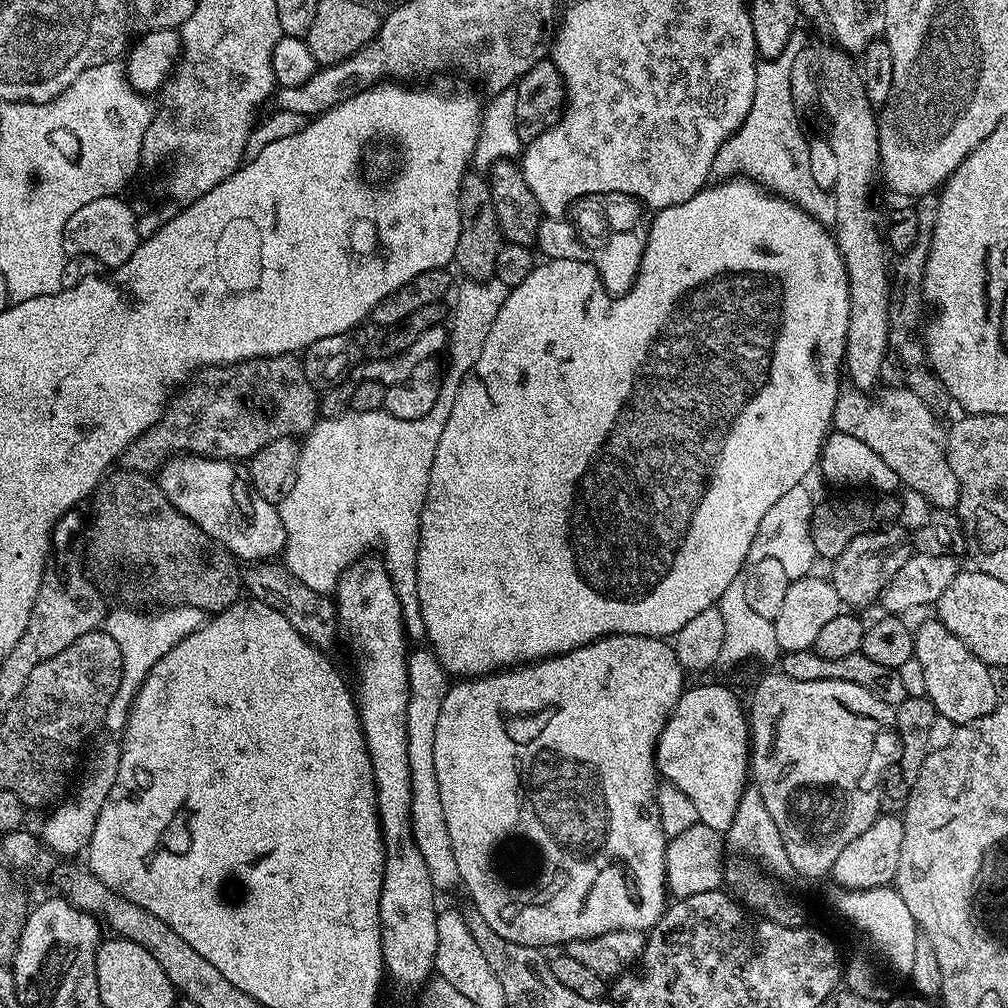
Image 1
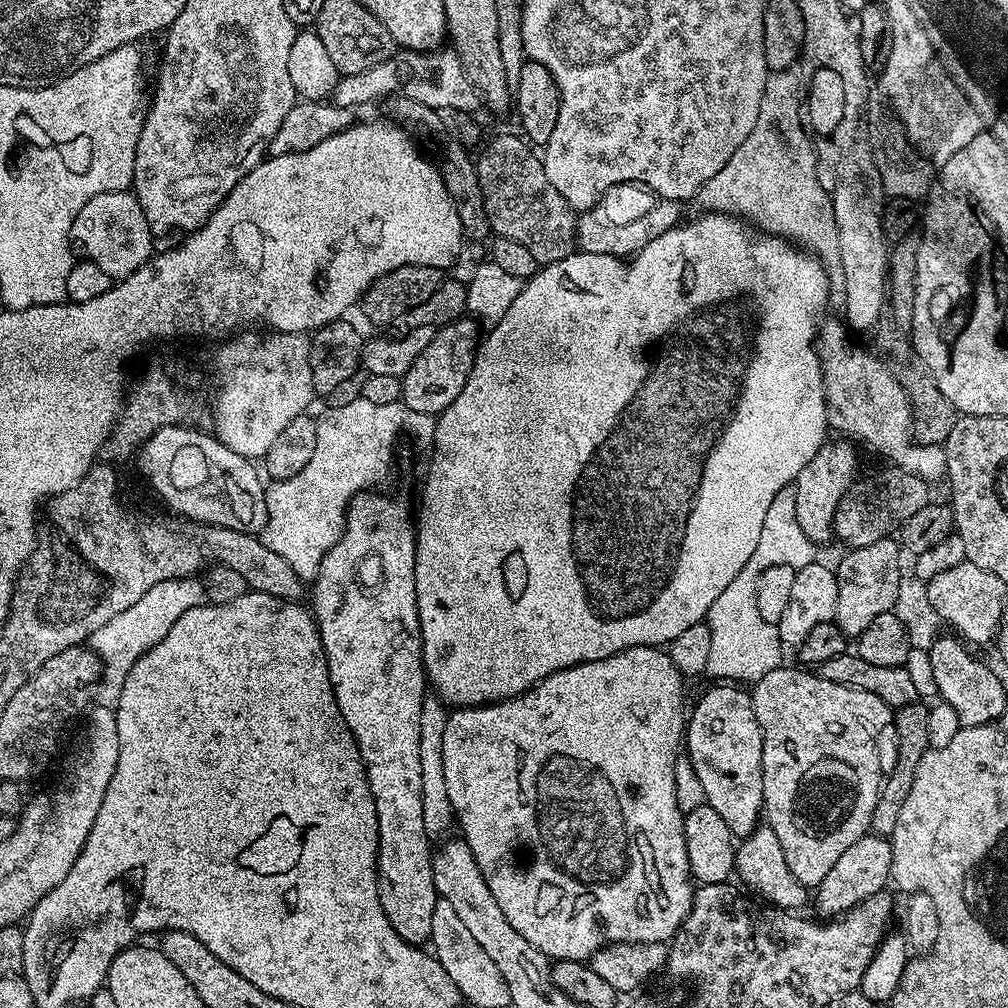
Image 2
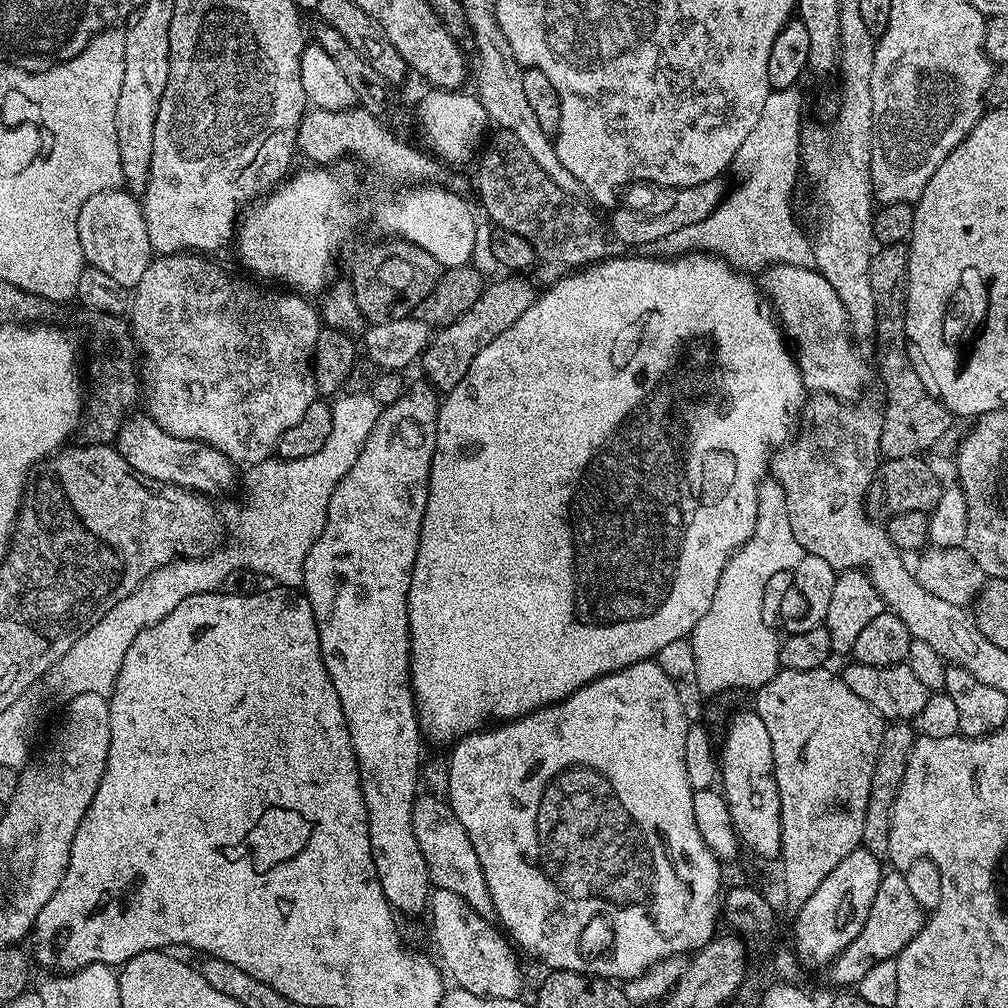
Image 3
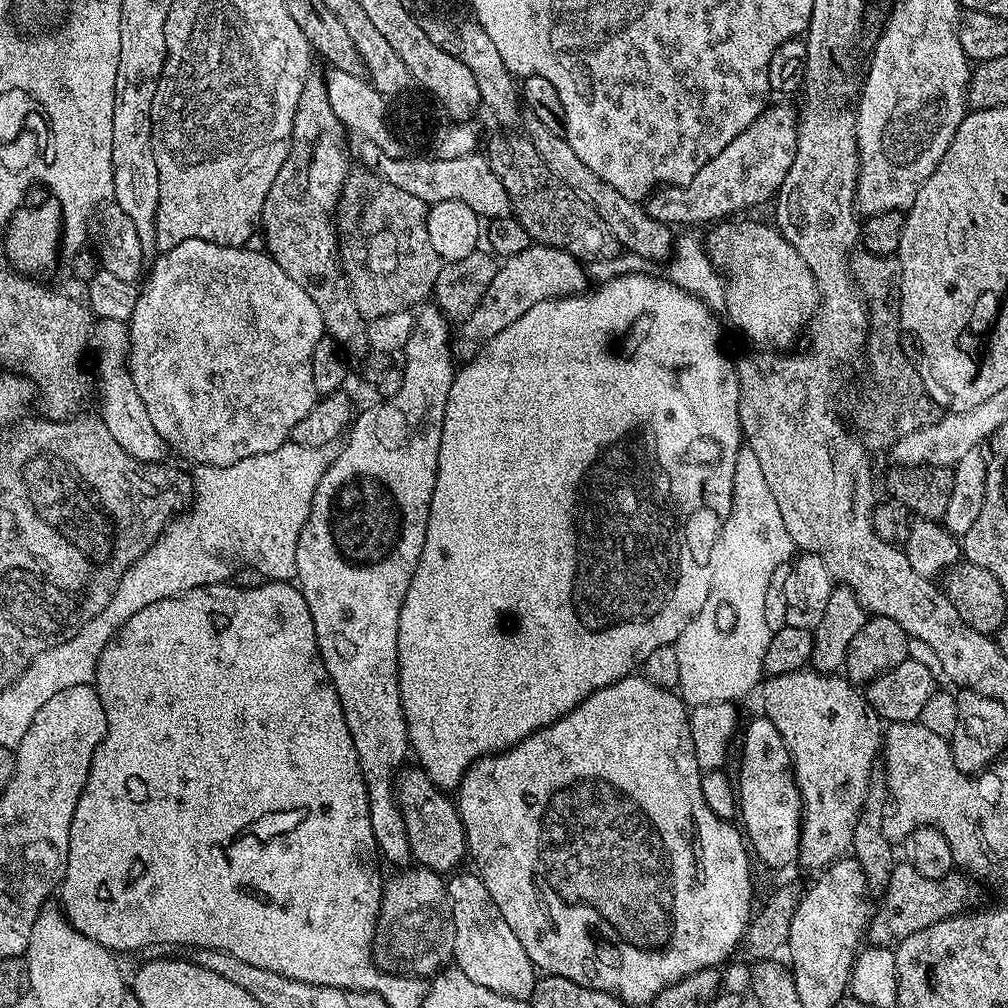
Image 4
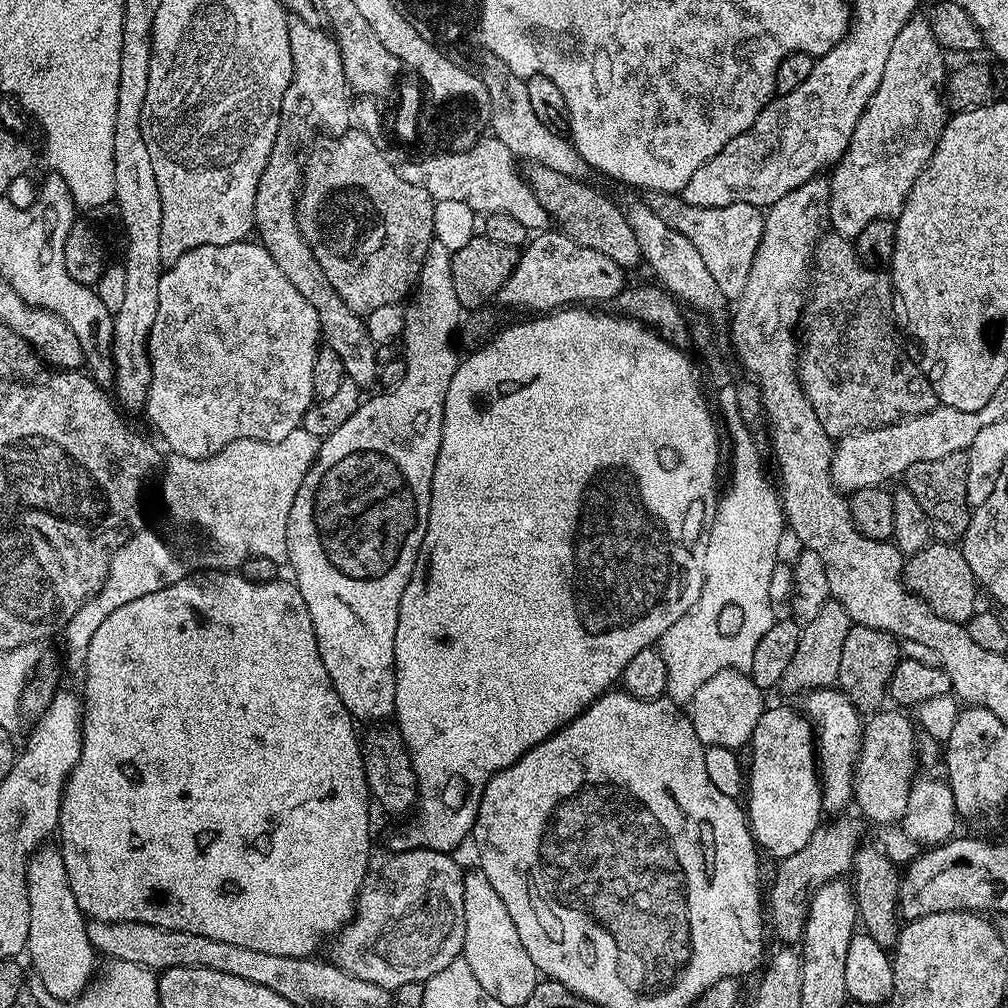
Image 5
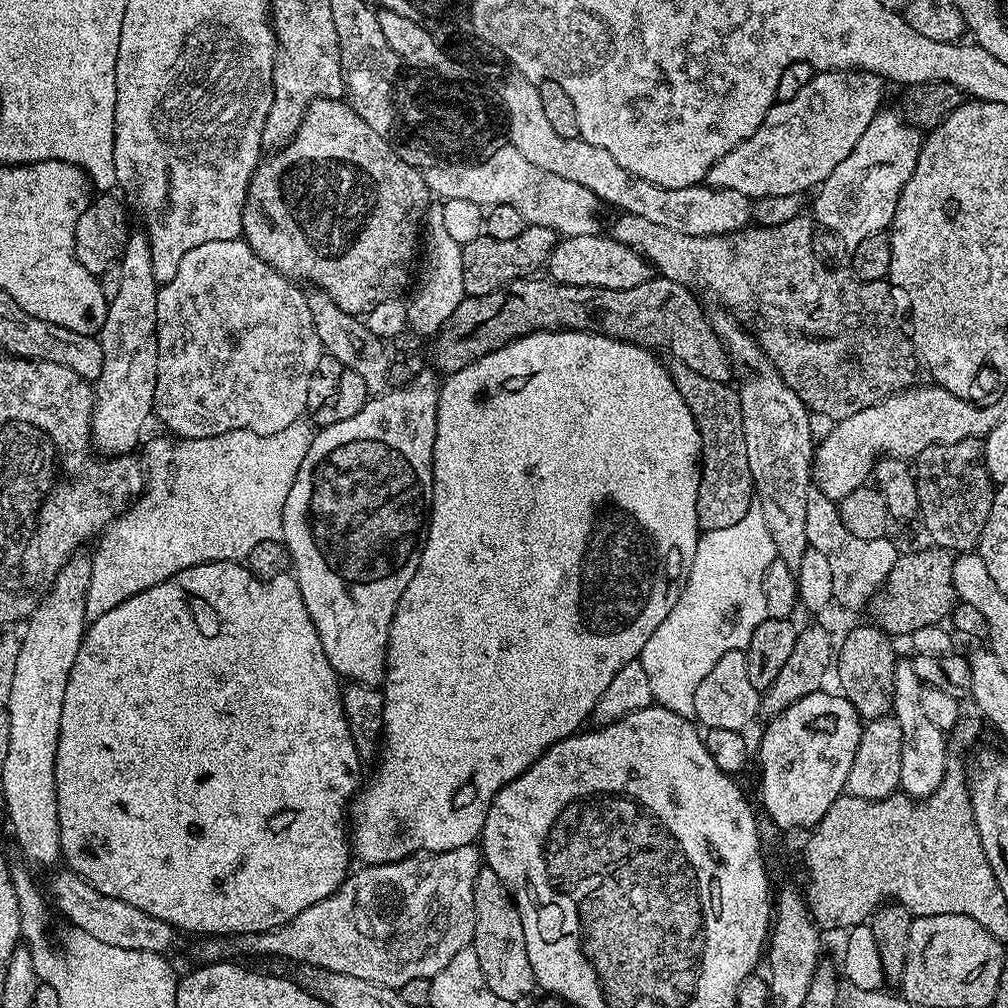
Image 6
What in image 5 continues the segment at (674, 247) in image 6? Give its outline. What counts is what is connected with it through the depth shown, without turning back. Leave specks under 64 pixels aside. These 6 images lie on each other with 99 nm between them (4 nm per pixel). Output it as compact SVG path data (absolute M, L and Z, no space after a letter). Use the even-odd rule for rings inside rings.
M541 164L531 165L529 169L526 172L528 183L549 217L555 223L557 220L557 227L562 232L580 245L602 252L624 270L630 270L636 263L641 263L638 238L621 207L618 208L606 195L586 184L587 181L561 174ZM829 231L821 235L814 245L814 267L810 272L810 292L812 288L812 301L805 303L802 308L802 332L804 328L804 340L802 336L802 347L798 352L798 375L800 385L804 387L806 398L810 406L814 406L814 414L822 422L822 430L833 438L848 435L850 432L863 430L865 428L878 428L882 424L894 424L905 416L917 416L923 412L934 410L938 406L936 391L925 376L923 368L915 359L908 357L908 352L904 349L904 344L900 341L900 336L896 333L896 320L892 317L892 300L894 304L894 289L892 278L887 271L870 268L860 261L860 256L856 253L856 245L847 236L839 236L837 232Z

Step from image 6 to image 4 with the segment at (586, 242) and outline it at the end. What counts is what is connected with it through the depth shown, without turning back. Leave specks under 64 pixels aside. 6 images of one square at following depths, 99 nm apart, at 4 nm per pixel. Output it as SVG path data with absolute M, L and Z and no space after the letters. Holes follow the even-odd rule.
M535 242L521 253L505 257L474 313L461 323L463 336L468 343L481 345L492 340L538 303L585 293L589 284L584 269L585 265L568 251Z

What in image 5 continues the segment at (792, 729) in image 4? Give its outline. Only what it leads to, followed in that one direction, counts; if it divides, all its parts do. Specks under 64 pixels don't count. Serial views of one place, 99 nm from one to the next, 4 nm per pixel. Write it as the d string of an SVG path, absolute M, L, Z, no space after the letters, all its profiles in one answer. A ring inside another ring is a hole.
M839 687L815 688L803 697L804 708L814 729L814 739L818 749L818 771L820 773L820 793L824 799L823 811L840 814L847 804L853 803L852 783L856 773L856 760L860 757L860 744L864 741L862 714L846 698Z

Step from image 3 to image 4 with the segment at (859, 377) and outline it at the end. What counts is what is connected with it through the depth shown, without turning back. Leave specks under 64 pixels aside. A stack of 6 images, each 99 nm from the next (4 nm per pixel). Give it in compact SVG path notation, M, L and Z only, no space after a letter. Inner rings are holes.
M728 218L723 222L717 223L715 227L711 229L712 233L709 234L708 240L706 236L706 251L708 257L712 260L712 265L716 269L719 269L721 273L726 277L728 289L726 290L725 306L723 311L728 314L732 319L732 324L736 328L741 328L746 335L750 336L757 349L760 350L773 350L775 353L784 354L789 351L788 348L796 339L800 336L800 331L807 326L812 320L812 315L817 315L818 309L822 304L822 288L817 284L812 268L806 266L806 258L802 258L802 254L798 254L798 250L794 250L794 246L790 246L790 242L786 242L786 238L775 227L766 224L759 224L756 220L740 220L744 218Z

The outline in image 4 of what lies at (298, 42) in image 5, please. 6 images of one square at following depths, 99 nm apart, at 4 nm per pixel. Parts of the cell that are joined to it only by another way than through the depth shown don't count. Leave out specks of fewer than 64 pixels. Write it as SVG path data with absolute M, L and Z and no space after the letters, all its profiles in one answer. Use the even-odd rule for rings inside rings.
M316 74L309 75L308 81L302 86L302 94L298 98L298 108L294 110L292 145L288 151L286 162L282 162L282 170L278 170L278 178L274 178L274 186L270 186L270 194L266 194L266 202L260 211L260 224L262 225L262 232L264 228L264 240L268 243L266 245L268 255L272 257L274 262L278 262L278 266L282 266L282 270L286 270L287 276L294 278L294 282L298 282L298 286L302 286L302 290L306 290L306 294L310 294L310 298L314 298L314 306L318 306L318 310L322 314L325 333L334 337L349 357L356 356L356 358L362 358L370 351L368 347L368 321L365 320L364 315L358 310L358 306L352 297L352 287L348 284L348 277L345 276L343 268L340 267L338 259L338 237L336 235L336 225L333 216L333 213L336 211L336 205L340 202L340 192L348 180L348 173L350 171L348 156L344 153L344 136L346 137L346 129L343 124L340 124L333 107L330 106L330 98L326 98L324 76L320 74L318 76Z

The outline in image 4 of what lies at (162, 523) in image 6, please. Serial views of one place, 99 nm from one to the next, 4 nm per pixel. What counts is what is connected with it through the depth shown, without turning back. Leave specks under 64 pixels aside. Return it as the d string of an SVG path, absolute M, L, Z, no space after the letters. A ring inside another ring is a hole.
M289 442L278 446L278 450L254 454L230 466L199 465L194 472L192 503L186 512L188 520L173 519L165 528L164 534L156 539L156 543L150 545L146 554L142 554L142 558L132 563L122 582L118 582L118 590L114 590L114 598L106 602L106 610L102 610L102 614L86 622L74 638L70 638L65 644L54 646L56 688L66 690L66 686L92 684L96 679L96 668L100 665L100 655L115 640L120 627L130 622L130 618L134 618L138 610L146 610L146 606L154 602L180 596L183 592L203 584L223 584L233 574L247 567L258 570L272 582L291 581L296 574L298 538L302 534L302 526L306 526L310 518L314 490L318 490L322 474L326 474L326 470L332 465L333 455L331 447L311 448Z

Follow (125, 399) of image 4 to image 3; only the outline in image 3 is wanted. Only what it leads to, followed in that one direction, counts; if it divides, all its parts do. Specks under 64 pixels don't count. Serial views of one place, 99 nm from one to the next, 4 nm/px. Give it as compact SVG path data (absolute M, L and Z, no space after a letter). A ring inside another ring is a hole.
M147 414L135 416L125 419L114 441L114 447L122 454L122 458L126 458L126 462L130 462L134 470L138 470L138 474L146 474L146 478L154 478L158 482L166 482L179 488L187 488L205 498L217 498L235 480L237 483L237 465L226 454L222 454L222 450L214 450L214 446L206 442L166 434L166 430L162 430L162 426L154 423Z

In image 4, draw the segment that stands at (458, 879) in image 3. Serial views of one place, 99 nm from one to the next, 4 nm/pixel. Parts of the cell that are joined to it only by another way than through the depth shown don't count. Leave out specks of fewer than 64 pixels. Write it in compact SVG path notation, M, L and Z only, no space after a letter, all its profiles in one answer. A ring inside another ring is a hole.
M405 766L399 769L396 773L394 791L396 805L406 826L412 860L421 867L441 874L459 869L463 865L460 863L466 860L466 841L460 812L450 799L449 793L439 788L420 766Z

